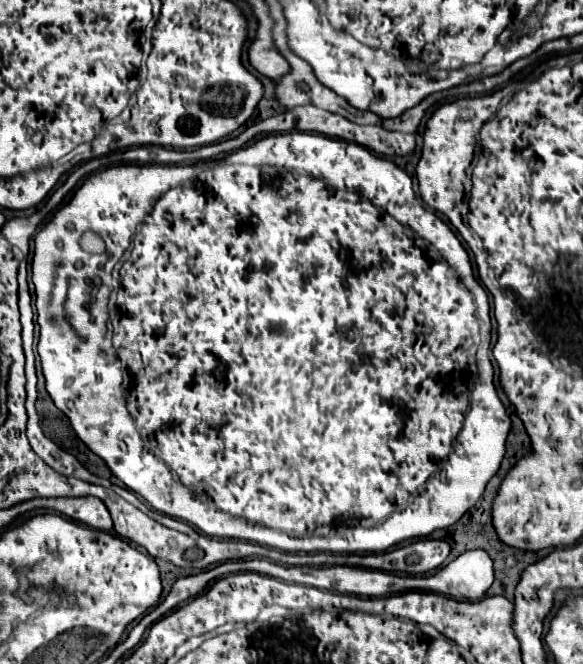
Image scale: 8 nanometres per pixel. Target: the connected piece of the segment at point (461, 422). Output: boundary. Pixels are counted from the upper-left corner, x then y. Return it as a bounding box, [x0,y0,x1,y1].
[32,131,510,553]

